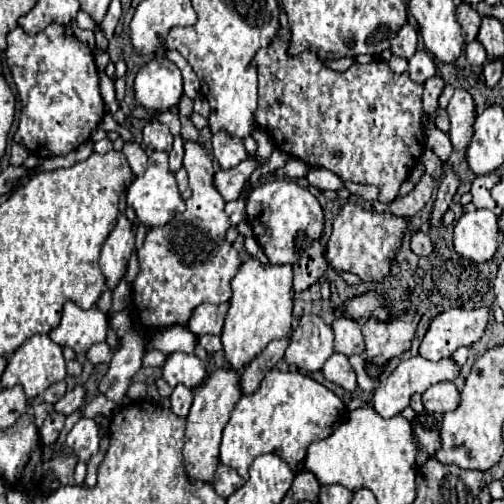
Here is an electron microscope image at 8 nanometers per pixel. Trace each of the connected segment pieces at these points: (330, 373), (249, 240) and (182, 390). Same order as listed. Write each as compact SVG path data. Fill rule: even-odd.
M333 353L325 365L321 367L321 373L325 375L327 381L335 383L335 385L341 385L343 389L347 391L355 391L357 389L357 381L355 381L355 371L351 369L349 361L345 355L341 353Z
M245 237L245 251L247 251L251 257L255 257L259 263L263 263L263 265L269 265L269 259L267 259L267 255L263 253L263 249L257 245L257 241L255 241L253 237Z
M177 385L169 399L171 399L171 409L175 411L175 415L185 417L191 409L191 403L193 403L193 391L185 385Z

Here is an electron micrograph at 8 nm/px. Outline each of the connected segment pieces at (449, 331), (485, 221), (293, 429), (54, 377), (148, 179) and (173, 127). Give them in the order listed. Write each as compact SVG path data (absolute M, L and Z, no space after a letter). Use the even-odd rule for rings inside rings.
M447 309L439 313L419 347L419 353L429 359L443 359L443 355L451 355L461 345L471 345L481 339L487 325L487 309Z
M475 209L471 213L463 213L455 223L455 251L461 257L477 263L489 261L497 249L497 233L497 215L493 211Z
M271 369L265 375L259 391L255 391L255 395L243 395L235 405L231 419L223 429L219 461L227 467L233 467L243 479L247 479L247 469L251 467L253 459L265 453L273 453L285 459L293 473L301 473L307 447L313 441L331 435L331 431L343 423L345 411L347 409L343 401L311 377L297 371L283 373Z
M35 335L23 347L19 347L11 357L7 357L7 367L3 371L1 385L3 387L21 385L27 399L33 399L41 391L45 391L47 387L51 387L53 383L63 381L63 379L65 379L65 359L63 359L61 347L55 345L49 339L49 335Z
M153 151L149 155L149 165L147 171L137 177L129 189L127 189L127 205L135 211L137 219L147 227L163 227L165 223L169 223L177 213L185 211L185 201L181 199L179 191L177 191L177 183L175 183L175 175L169 171L169 163L167 163L167 153L163 151Z
M167 111L167 113L161 113L157 119L159 119L161 123L165 123L173 135L179 135L181 123L179 123L179 115L177 115L177 113L171 113L171 111Z

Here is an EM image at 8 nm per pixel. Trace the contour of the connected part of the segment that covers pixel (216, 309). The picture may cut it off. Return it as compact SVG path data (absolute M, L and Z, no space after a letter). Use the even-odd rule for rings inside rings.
M201 303L199 307L193 309L193 315L191 315L187 327L189 327L189 331L193 331L197 337L199 337L199 335L205 335L205 333L221 335L225 315L227 315L227 303L221 303L221 305Z

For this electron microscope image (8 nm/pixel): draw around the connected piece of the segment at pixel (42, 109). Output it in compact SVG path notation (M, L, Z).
M51 23L43 31L39 31L35 37L27 35L21 27L13 29L7 37L7 65L11 69L15 87L19 91L21 99L21 117L19 117L19 127L13 135L15 143L23 145L29 149L31 155L37 159L47 159L55 155L67 155L75 151L79 145L89 141L91 133L99 127L103 115L105 115L105 105L99 93L99 75L95 67L95 57L93 51L81 43L77 37L67 35L63 25Z

